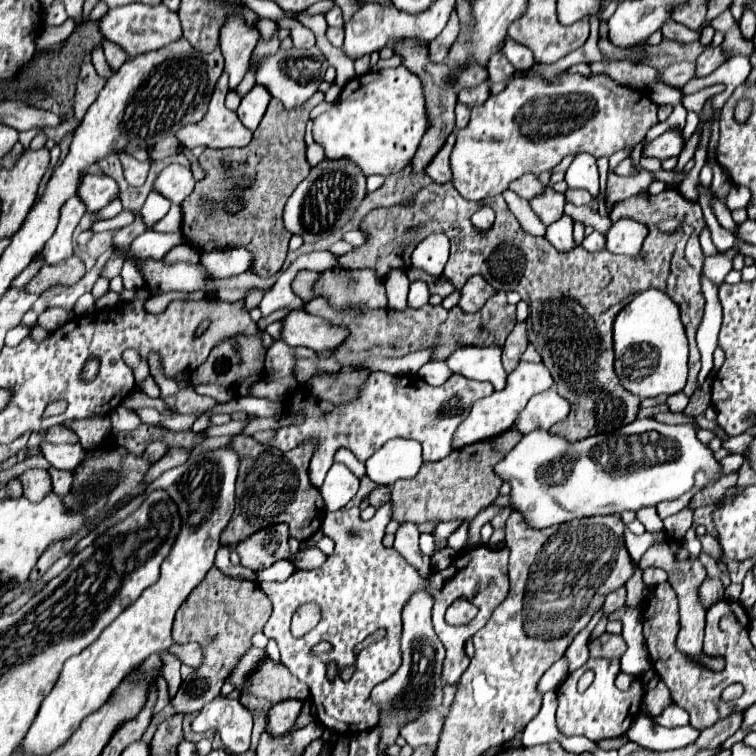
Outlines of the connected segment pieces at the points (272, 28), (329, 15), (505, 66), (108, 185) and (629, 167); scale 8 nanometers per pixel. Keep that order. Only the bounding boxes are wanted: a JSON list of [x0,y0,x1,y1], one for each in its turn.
[[255,17,278,40],[325,6,343,27],[486,52,512,82],[76,174,118,212],[614,157,638,176]]

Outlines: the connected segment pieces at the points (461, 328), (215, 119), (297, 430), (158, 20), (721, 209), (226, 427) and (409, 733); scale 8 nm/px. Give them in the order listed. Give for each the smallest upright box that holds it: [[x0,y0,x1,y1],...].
[[306,292,516,364],[176,72,252,150],[268,372,494,488],[98,4,182,56],[711,195,738,236],[206,422,246,438],[400,708,444,748]]

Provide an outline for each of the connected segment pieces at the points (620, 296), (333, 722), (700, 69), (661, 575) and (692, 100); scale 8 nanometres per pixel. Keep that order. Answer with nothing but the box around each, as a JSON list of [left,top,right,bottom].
[[334,182,704,442],[260,504,426,736],[696,46,728,78],[642,568,668,586],[682,83,725,136]]

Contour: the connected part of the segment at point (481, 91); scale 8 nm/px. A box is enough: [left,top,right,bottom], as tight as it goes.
[458,80,490,108]

